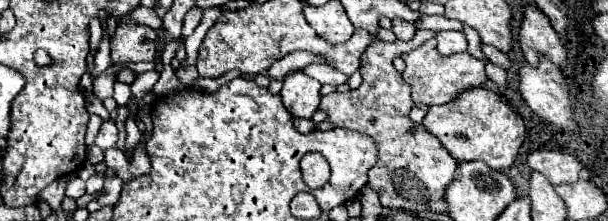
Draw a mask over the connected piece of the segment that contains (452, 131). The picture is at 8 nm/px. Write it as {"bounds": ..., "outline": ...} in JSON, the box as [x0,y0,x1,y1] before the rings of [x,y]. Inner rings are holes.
{"bounds":[424,87,526,169],"outline":[[[468,87],[454,101],[432,105],[424,117],[424,127],[440,139],[456,161],[478,159],[492,169],[510,167],[526,139],[526,127],[514,105],[500,93],[484,87]]]}

